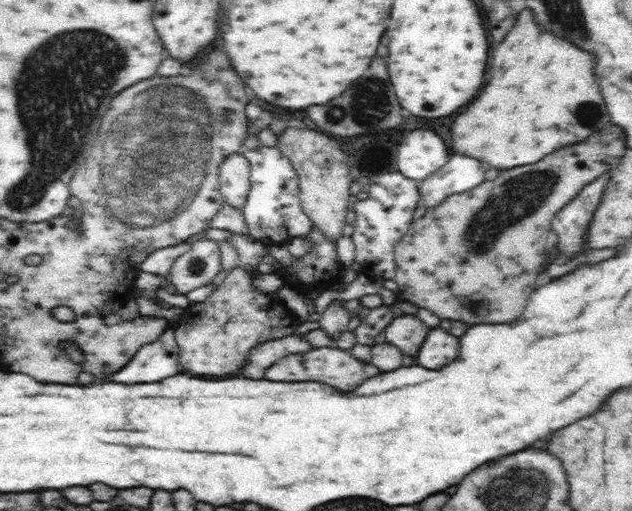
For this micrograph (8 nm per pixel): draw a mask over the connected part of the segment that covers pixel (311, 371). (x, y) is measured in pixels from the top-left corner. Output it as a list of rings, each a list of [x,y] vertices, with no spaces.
[[[316,348],[316,350],[310,350],[310,352],[304,352],[304,354],[288,355],[282,360],[278,360],[276,364],[272,364],[272,368],[268,368],[264,372],[264,378],[266,380],[276,380],[276,382],[296,382],[296,380],[316,380],[316,382],[324,382],[324,384],[330,384],[334,388],[340,388],[342,392],[346,392],[348,388],[356,388],[360,386],[364,380],[372,378],[380,374],[380,370],[372,364],[366,364],[366,362],[360,362],[356,360],[350,352],[344,352],[344,350],[338,350],[338,348]]]

